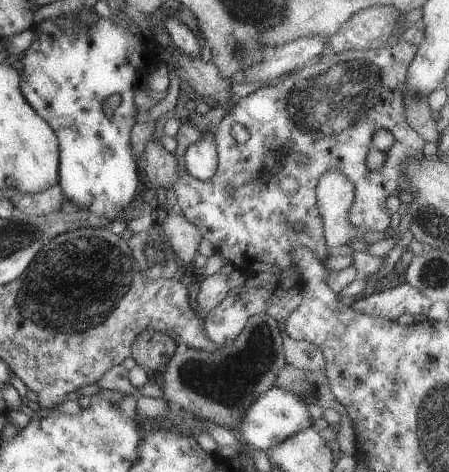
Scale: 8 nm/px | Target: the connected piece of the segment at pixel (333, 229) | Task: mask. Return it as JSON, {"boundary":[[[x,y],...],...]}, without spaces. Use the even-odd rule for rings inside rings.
{"boundary":[[[332,169],[322,173],[316,183],[315,193],[316,206],[320,213],[320,218],[322,219],[322,226],[324,227],[324,242],[329,251],[335,252],[340,245],[349,245],[349,241],[351,241],[353,237],[367,244],[384,239],[384,232],[376,233],[369,230],[363,233],[349,225],[347,221],[347,209],[349,209],[351,202],[354,200],[354,185],[341,171]]]}

